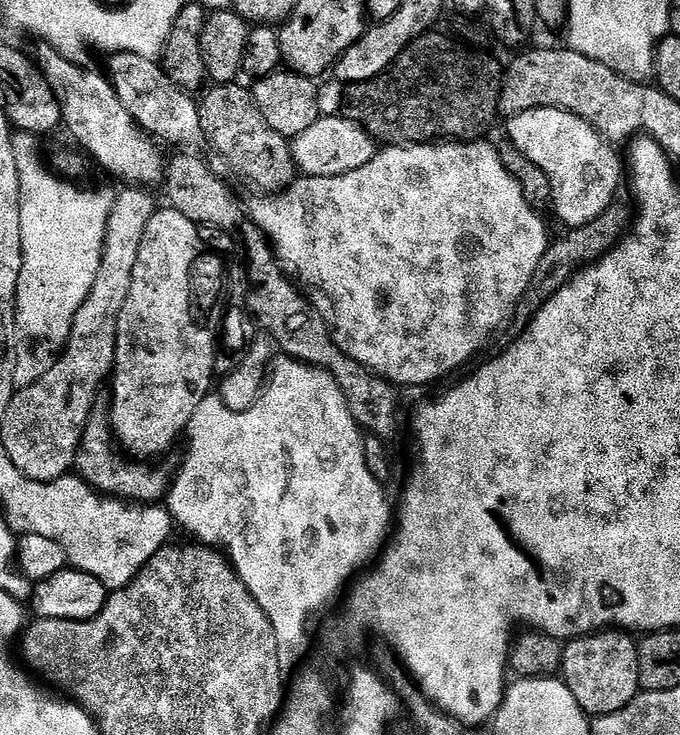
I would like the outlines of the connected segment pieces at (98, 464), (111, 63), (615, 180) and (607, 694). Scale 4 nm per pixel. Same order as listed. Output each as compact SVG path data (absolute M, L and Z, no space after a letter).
M100 410L93 411L92 415L88 417L88 424L84 427L82 448L83 450L76 453L75 471L80 479L91 484L97 492L129 502L151 505L155 505L167 497L170 487L170 472L168 476L168 472L164 468L152 468L156 466L148 462L133 462L121 455L114 447L109 417L105 413L103 416Z
M129 52L111 53L107 60L108 72L106 71L106 76L112 89L116 92L118 102L122 104L126 114L130 114L130 118L134 118L134 122L143 132L147 132L149 136L157 141L165 140L168 144L201 143L202 133L200 131L200 114L197 101L195 99L191 100L188 97L191 95L185 89L174 86L174 82L170 82L170 78L164 73L163 67L157 61L142 58L138 54L130 54Z
M531 108L525 112L519 112L514 117L511 117L507 121L508 123L508 136L512 141L510 141L511 147L516 148L522 154L526 154L526 158L530 158L530 162L534 162L539 166L541 170L546 174L546 178L550 178L550 186L552 187L552 199L551 203L556 204L556 212L560 215L560 220L567 226L569 229L577 228L582 226L586 222L594 222L594 218L598 218L598 214L602 214L611 204L617 199L616 191L620 188L620 164L622 168L622 160L616 157L617 149L613 147L609 141L605 140L603 136L597 132L594 126L590 126L582 118L578 118L574 114L570 114L564 108Z
M601 630L590 632L587 636L578 636L564 644L564 667L562 679L568 685L570 694L578 698L578 706L588 713L589 717L614 714L627 706L635 696L640 695L640 650L637 641L624 630Z

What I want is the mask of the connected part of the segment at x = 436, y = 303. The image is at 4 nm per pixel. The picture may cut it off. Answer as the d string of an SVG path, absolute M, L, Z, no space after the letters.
M433 142L431 144L402 144L399 146L384 146L377 151L374 158L370 158L370 162L366 162L366 166L358 166L358 170L350 170L350 174L338 174L337 176L305 176L292 181L282 192L275 194L256 194L252 201L247 201L246 212L250 219L256 223L261 230L264 231L268 238L268 243L272 245L276 259L281 265L293 268L300 275L299 283L301 285L309 284L312 288L320 288L322 295L328 299L328 312L326 316L327 323L330 325L330 331L333 340L337 346L348 355L351 360L358 362L370 372L375 372L382 380L388 381L393 386L401 386L400 384L432 384L435 380L440 380L443 376L448 376L451 372L456 372L510 317L515 313L516 306L521 298L526 294L526 290L530 286L530 282L534 278L534 270L538 270L538 262L542 262L542 254L546 254L550 243L550 235L548 236L548 228L544 225L544 220L539 211L532 207L531 202L526 198L526 194L522 190L522 186L509 174L504 165L504 158L501 149L496 149L492 144L484 144L488 142Z

